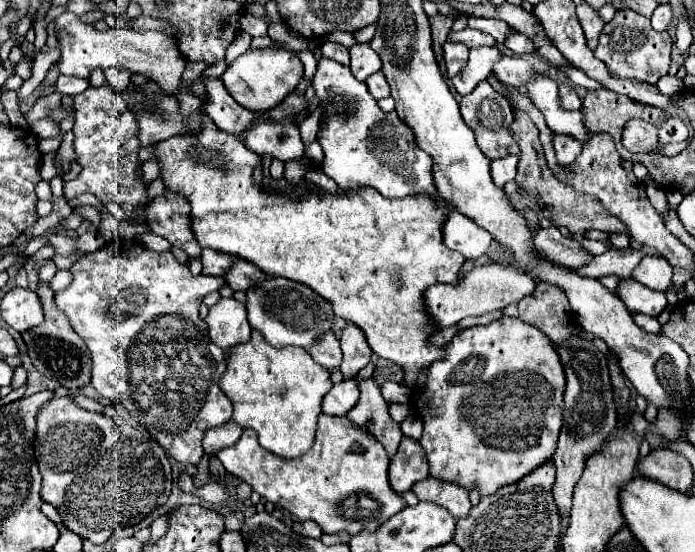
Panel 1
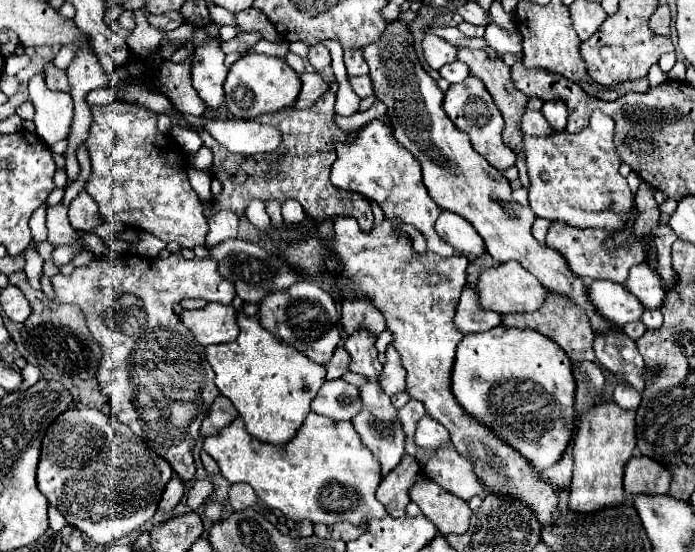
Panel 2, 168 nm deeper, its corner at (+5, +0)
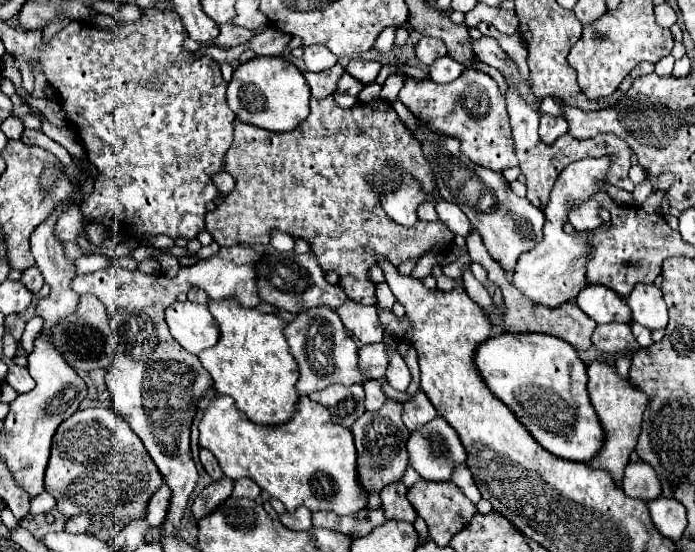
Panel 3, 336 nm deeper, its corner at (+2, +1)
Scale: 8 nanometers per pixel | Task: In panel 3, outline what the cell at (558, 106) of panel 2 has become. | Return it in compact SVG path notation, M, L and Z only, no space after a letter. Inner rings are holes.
M542 113L538 133L540 133L540 139L544 139L544 143L554 143L566 131L568 131L568 123L564 117L552 117Z

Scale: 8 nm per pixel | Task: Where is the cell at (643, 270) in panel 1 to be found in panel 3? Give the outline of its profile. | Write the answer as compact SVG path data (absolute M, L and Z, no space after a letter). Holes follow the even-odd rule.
M636 285L626 303L632 309L632 321L648 327L650 331L666 327L668 309L662 299L662 291L656 285Z

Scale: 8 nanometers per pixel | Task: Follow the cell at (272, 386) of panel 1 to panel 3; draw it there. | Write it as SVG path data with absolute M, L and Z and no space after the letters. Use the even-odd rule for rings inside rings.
M232 299L208 301L208 309L218 323L220 339L214 347L204 349L198 359L212 375L216 391L230 395L236 407L254 423L276 425L288 421L300 399L296 391L298 367L288 353L288 341L282 333L288 323L278 315L246 309Z

